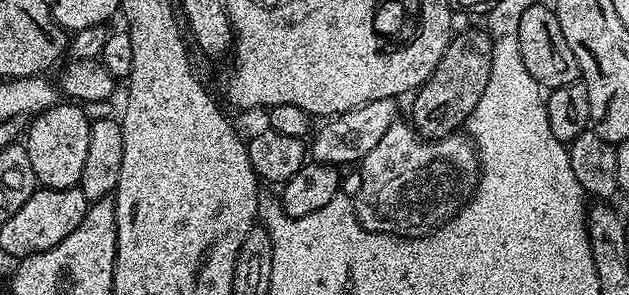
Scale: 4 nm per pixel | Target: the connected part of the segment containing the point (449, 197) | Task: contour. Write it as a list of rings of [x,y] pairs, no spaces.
[[[408,121],[393,122],[391,128],[387,128],[387,136],[383,136],[359,163],[363,184],[355,199],[355,209],[361,227],[380,234],[398,234],[400,238],[421,238],[451,221],[473,197],[481,177],[477,147],[473,145],[472,137],[465,135],[464,138],[463,135],[458,132],[448,138],[430,140],[421,137]]]

